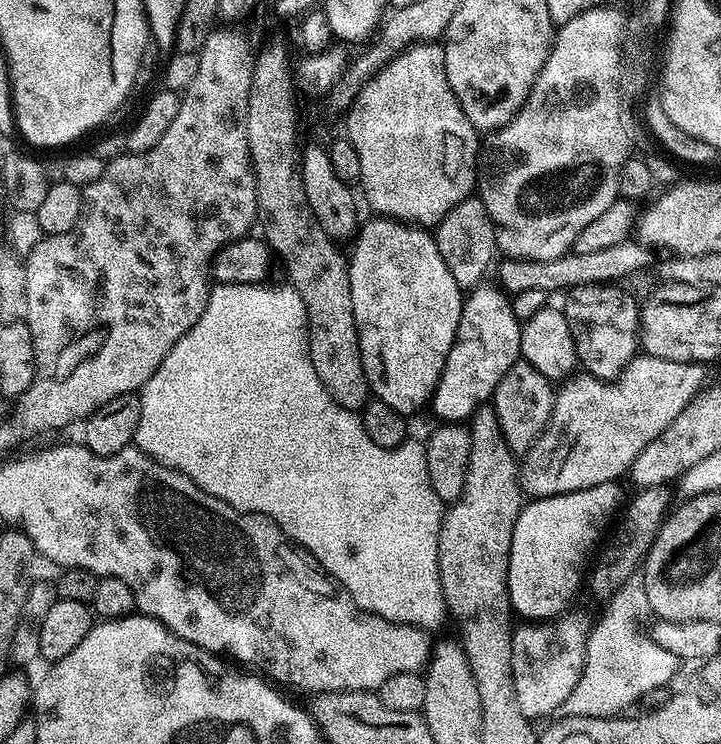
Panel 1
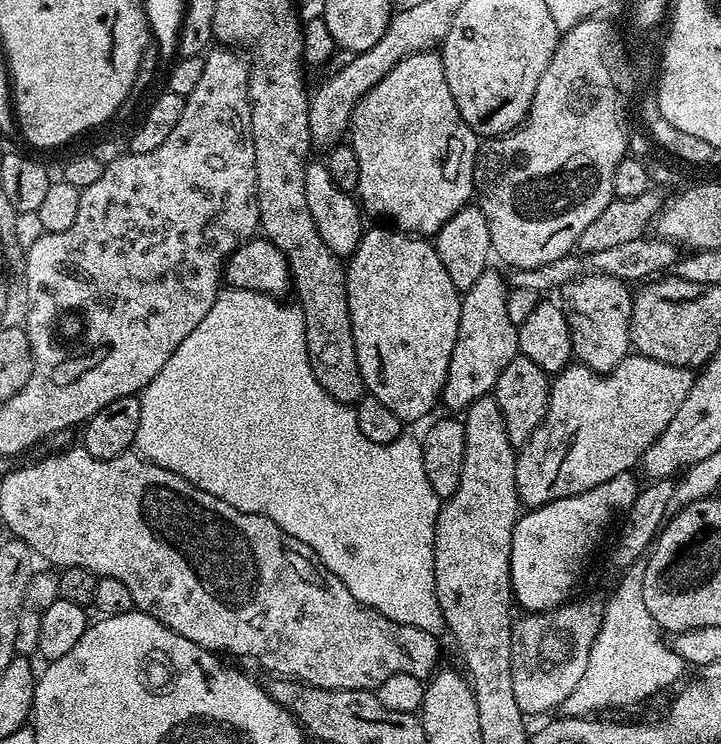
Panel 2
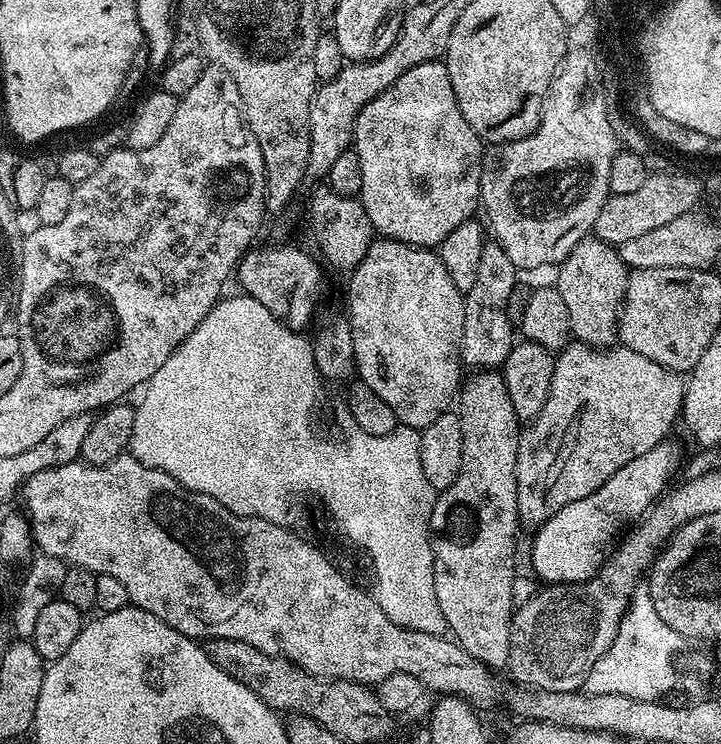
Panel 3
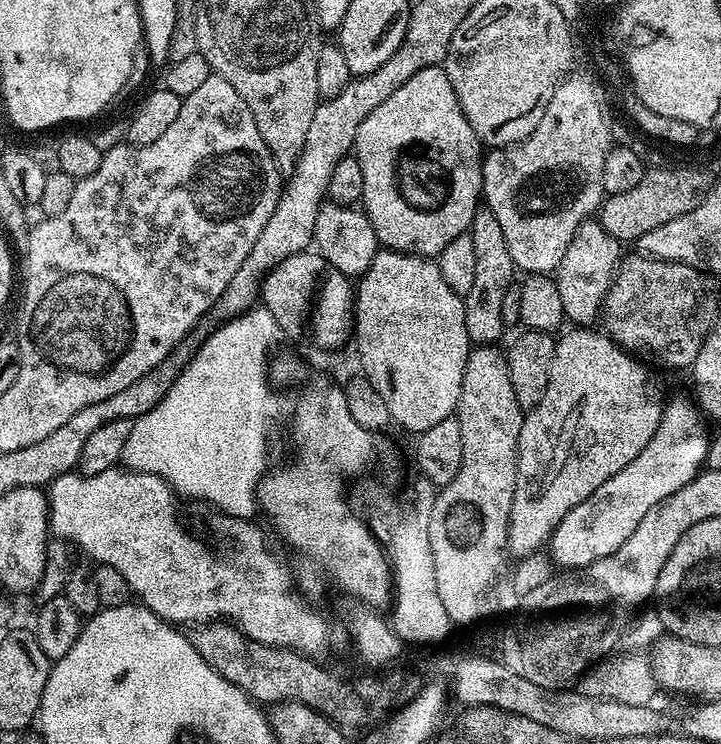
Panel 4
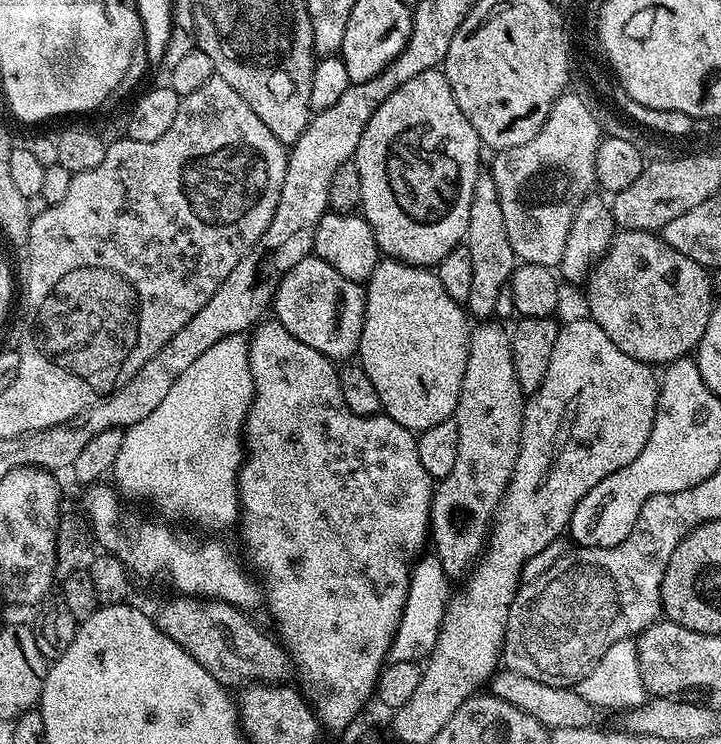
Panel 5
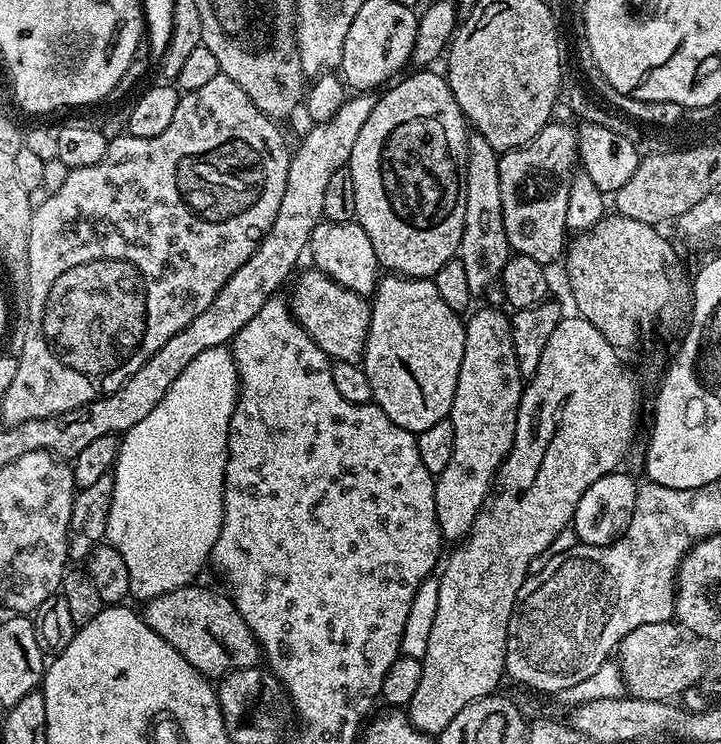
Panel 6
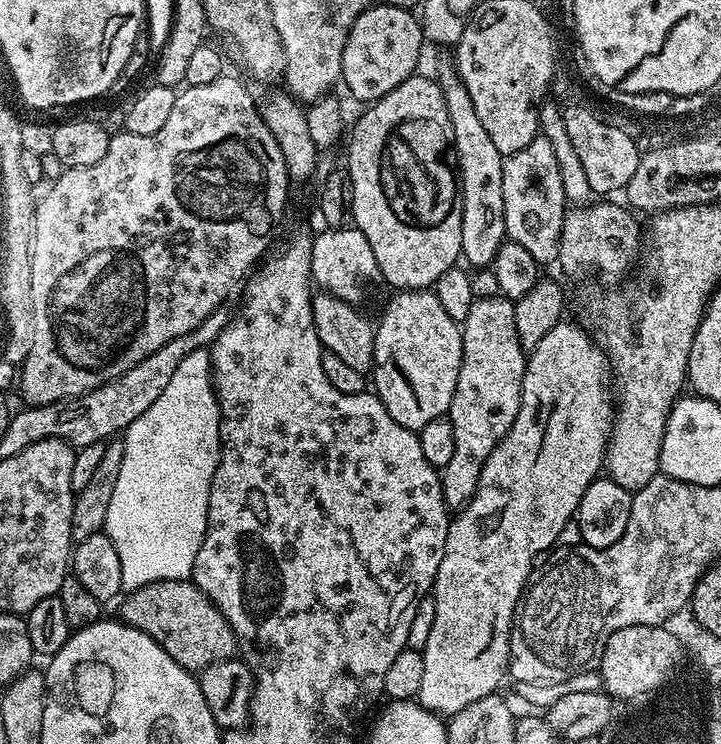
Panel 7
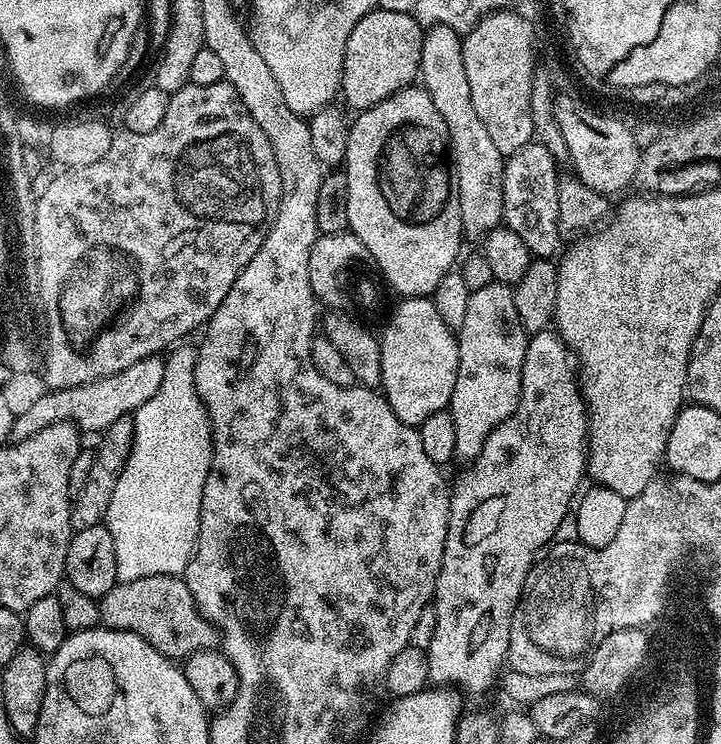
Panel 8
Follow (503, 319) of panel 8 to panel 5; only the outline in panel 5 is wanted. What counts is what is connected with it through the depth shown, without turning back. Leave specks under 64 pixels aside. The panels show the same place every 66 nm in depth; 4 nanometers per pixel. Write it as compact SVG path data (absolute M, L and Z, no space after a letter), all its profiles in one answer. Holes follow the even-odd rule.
M480 322L471 329L468 338L468 357L466 374L462 378L462 390L458 394L454 419L458 426L458 458L454 468L444 480L435 485L432 494L432 523L430 540L436 548L435 555L440 557L444 574L448 578L463 577L471 569L474 561L483 553L490 535L490 529L500 500L508 488L516 459L520 453L520 435L524 417L525 393L518 386L518 374L514 374L512 357L512 338L509 329L500 324Z

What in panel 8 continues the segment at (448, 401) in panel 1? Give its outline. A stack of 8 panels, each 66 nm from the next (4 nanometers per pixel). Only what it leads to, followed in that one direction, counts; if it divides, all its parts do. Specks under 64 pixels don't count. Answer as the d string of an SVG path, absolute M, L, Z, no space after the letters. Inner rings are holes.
M433 24L425 31L418 80L430 94L434 106L438 109L438 114L442 114L442 122L446 122L450 163L458 190L458 210L462 214L464 240L483 241L490 230L501 227L504 219L504 161L506 157L495 148L490 134L486 134L486 126L482 126L478 113L474 111L474 102L470 102L470 82L466 82L466 66L462 66L461 33L441 24Z

